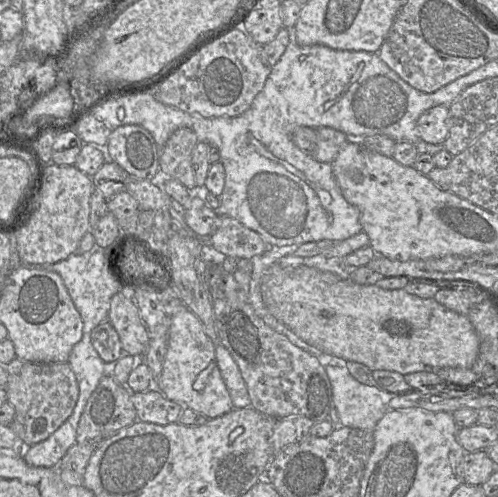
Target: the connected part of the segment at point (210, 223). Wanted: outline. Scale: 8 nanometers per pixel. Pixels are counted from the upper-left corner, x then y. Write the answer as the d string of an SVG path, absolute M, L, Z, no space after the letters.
M199 197L191 198L183 215L187 225L202 239L208 239L220 226L220 216Z

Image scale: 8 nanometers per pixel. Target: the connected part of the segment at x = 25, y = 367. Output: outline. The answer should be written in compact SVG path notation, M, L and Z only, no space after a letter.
M15 357L5 366L8 374L6 393L15 409L15 417L8 426L26 447L46 440L72 414L79 396L76 377L66 363L31 363Z

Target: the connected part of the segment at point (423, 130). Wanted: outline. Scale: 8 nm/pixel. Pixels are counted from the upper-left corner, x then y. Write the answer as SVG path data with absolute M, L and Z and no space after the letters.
M434 106L421 114L417 121L418 135L430 144L442 144L449 134L449 106Z

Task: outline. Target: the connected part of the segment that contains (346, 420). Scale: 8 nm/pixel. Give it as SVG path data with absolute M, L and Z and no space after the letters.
M346 366L324 368L332 386L340 425L373 431L388 410L382 389L360 383Z

